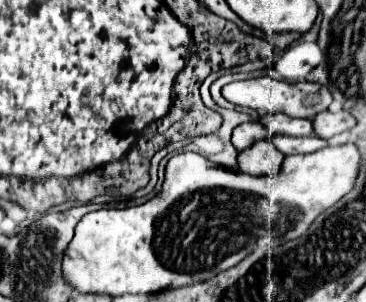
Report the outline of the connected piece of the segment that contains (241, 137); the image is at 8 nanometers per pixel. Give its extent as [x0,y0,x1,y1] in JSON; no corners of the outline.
[232,121,268,151]

